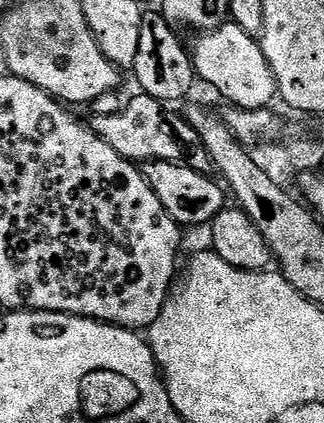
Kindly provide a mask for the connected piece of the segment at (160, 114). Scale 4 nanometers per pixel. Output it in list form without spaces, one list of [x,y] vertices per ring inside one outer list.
[[[137,94],[133,101],[124,105],[123,111],[114,116],[94,115],[91,120],[91,127],[98,136],[102,136],[104,140],[116,148],[120,156],[124,156],[126,160],[134,162],[148,162],[154,159],[155,152],[145,148],[145,136],[149,140],[153,140],[153,144],[158,148],[158,153],[173,154],[169,152],[181,152],[184,148],[202,147],[199,134],[195,134],[195,130],[185,121],[184,115],[180,111],[170,111],[161,101],[151,98],[144,94]]]

